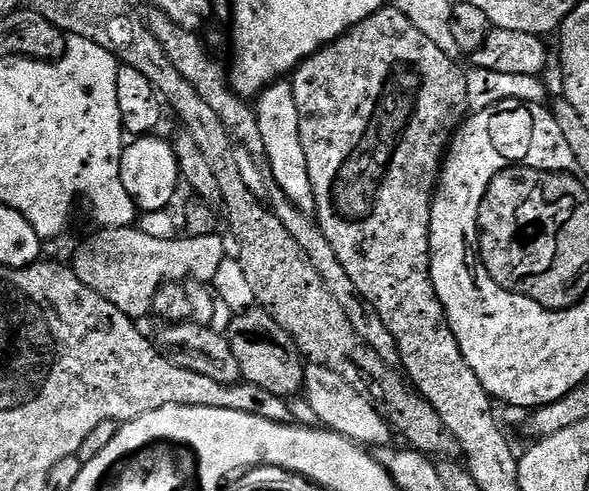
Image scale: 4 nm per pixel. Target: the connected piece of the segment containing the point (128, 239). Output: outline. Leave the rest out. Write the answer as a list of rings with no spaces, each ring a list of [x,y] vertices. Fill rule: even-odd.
[[[125,226],[119,230],[107,230],[105,228],[97,231],[91,238],[86,238],[78,246],[74,254],[72,269],[76,277],[92,292],[104,296],[120,312],[135,320],[142,320],[145,314],[149,315],[154,308],[154,297],[156,292],[165,282],[185,283],[191,276],[195,282],[213,283],[216,272],[220,272],[220,264],[228,257],[228,246],[221,242],[218,234],[209,234],[203,238],[188,238],[179,236],[172,240],[156,240],[156,236],[148,236],[140,228]]]

